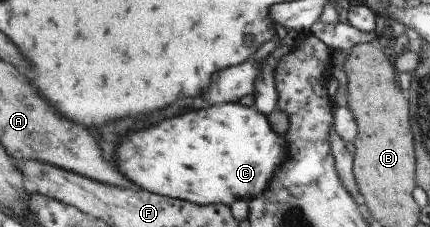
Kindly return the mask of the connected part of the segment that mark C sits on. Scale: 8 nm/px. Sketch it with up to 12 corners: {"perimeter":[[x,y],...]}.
{"perimeter":[[239,103],[127,135],[121,171],[207,206],[254,200],[285,159]]}

